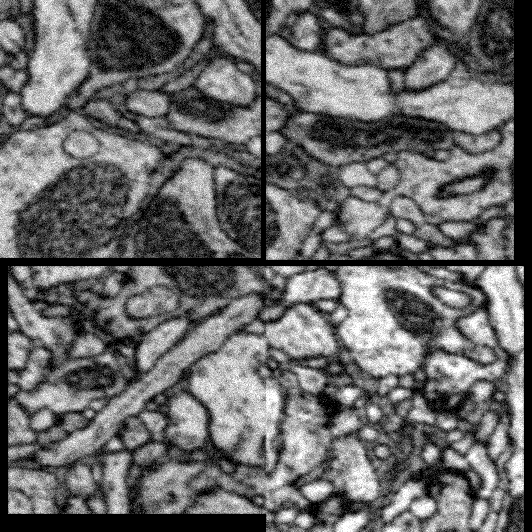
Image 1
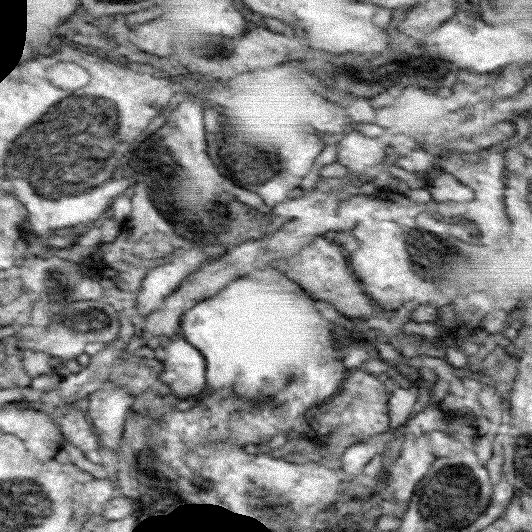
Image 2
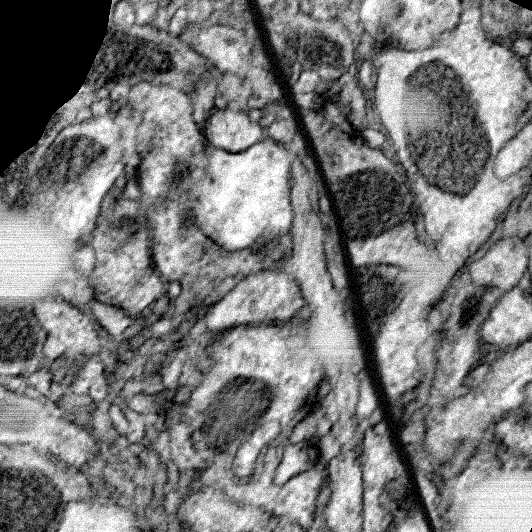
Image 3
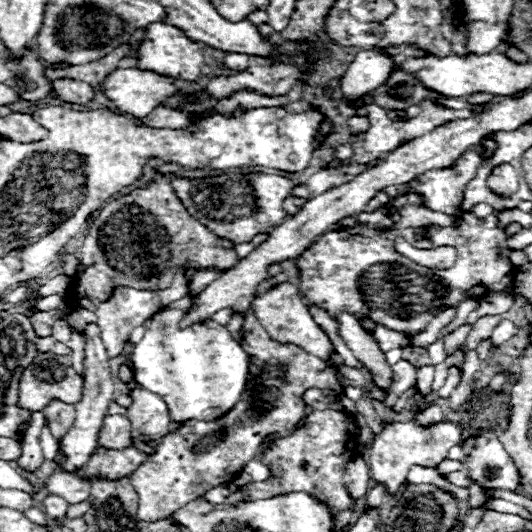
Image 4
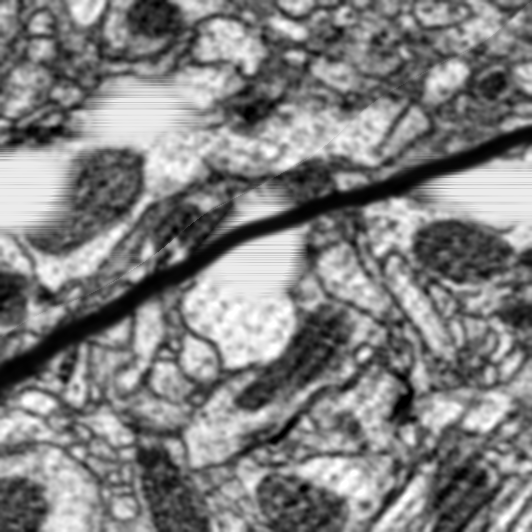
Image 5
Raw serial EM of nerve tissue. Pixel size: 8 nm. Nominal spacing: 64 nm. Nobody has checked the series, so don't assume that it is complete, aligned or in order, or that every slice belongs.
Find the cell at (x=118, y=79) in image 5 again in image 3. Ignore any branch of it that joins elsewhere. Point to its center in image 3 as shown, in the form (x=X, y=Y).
(x=521, y=224)

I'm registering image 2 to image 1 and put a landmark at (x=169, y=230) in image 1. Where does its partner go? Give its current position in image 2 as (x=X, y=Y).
(x=156, y=164)

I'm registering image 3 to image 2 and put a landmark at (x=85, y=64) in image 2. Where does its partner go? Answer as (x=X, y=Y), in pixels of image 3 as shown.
(x=513, y=179)

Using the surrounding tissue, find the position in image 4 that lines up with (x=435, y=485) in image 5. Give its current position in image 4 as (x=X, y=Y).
(x=387, y=516)

